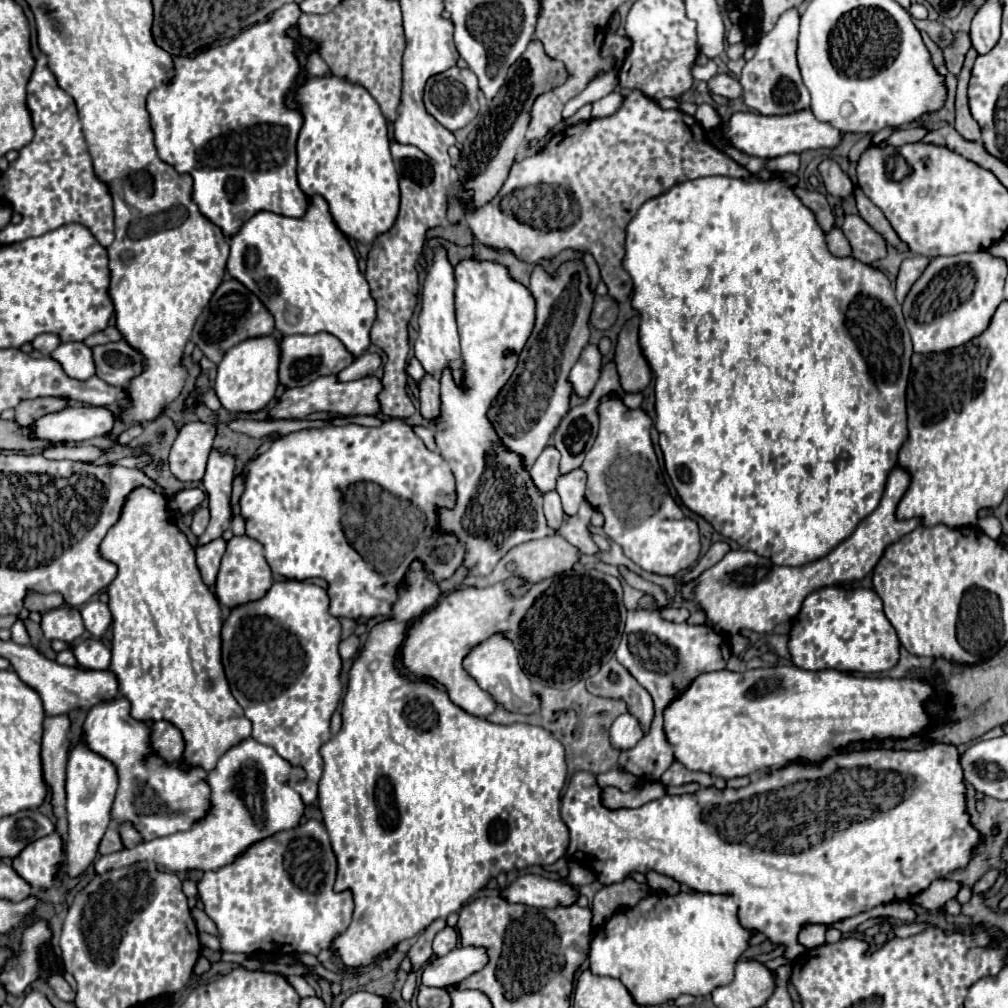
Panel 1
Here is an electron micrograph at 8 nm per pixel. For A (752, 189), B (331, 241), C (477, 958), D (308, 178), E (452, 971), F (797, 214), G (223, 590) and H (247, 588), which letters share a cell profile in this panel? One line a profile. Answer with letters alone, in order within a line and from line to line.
A F
B
C E
D
G H

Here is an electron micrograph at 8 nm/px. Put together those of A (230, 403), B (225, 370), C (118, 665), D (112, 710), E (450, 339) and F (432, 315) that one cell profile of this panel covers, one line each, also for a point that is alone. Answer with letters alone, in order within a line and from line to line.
A B
C
D
E F

